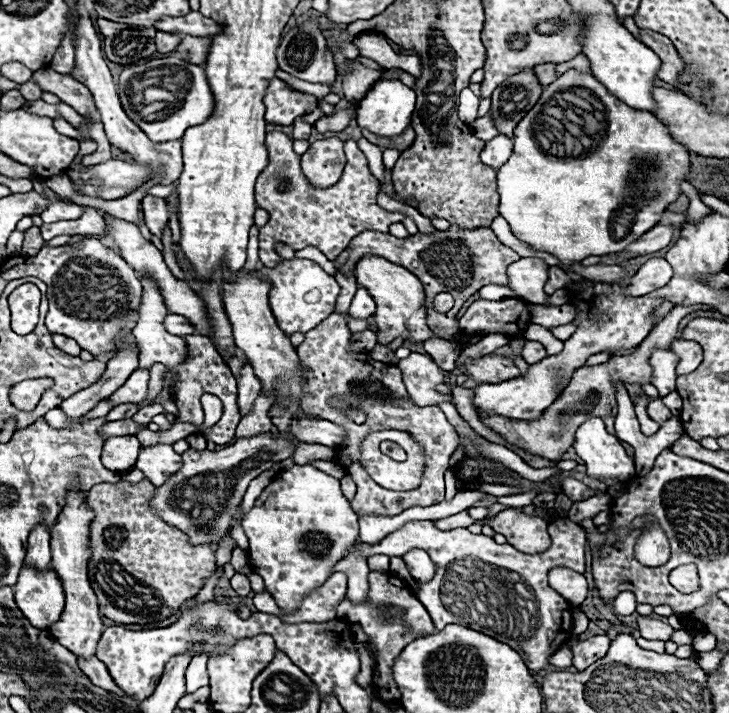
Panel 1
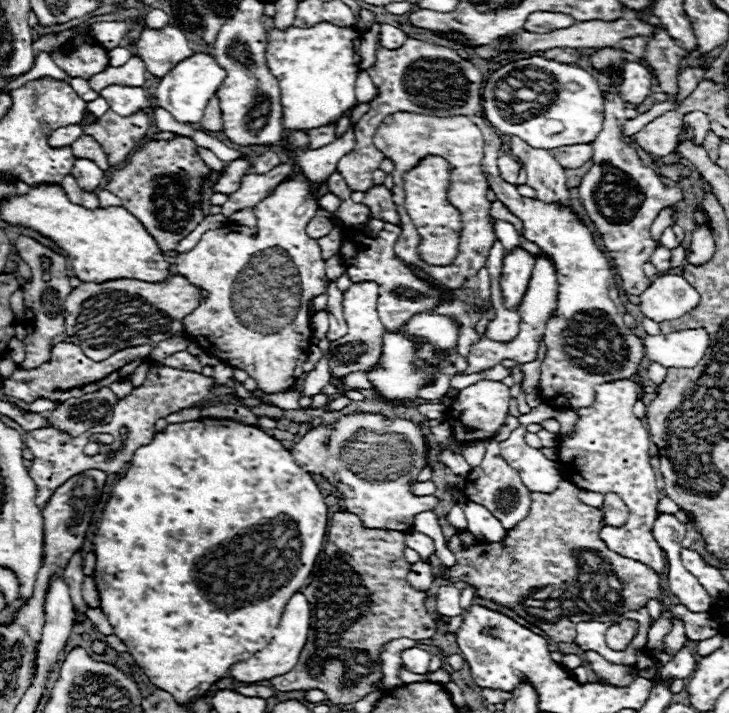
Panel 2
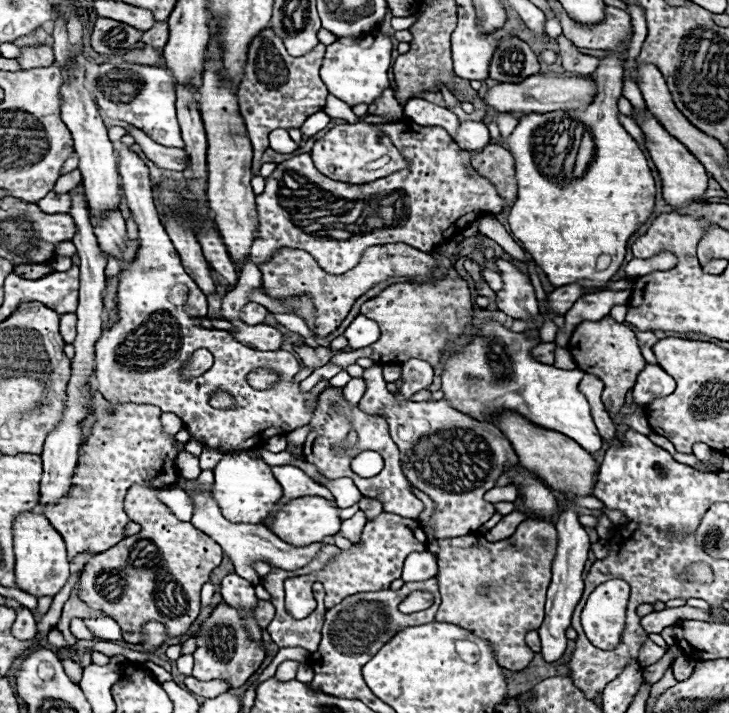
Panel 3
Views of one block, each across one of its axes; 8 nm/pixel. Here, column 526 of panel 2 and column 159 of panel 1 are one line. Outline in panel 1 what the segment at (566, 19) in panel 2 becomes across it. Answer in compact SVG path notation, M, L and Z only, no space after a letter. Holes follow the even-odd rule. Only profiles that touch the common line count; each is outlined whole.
M188 12L186 16L164 16L160 18L156 24L154 24L156 30L162 30L162 32L168 32L168 34L184 34L184 36L214 36L220 26L202 16L200 12Z

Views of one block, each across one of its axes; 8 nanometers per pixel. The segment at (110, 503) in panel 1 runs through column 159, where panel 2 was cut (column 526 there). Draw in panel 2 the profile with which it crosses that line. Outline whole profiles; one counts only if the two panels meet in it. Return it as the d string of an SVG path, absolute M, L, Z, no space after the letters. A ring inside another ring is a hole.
M568 480L558 482L558 488L550 494L532 492L530 514L522 522L518 522L514 530L508 530L502 542L476 542L472 546L464 546L460 540L460 532L456 532L450 538L450 550L456 556L456 564L452 568L442 566L442 576L450 582L464 582L464 584L474 586L476 596L514 610L526 622L542 628L554 642L574 642L578 622L584 622L590 618L598 622L616 622L622 614L630 610L640 610L650 600L662 602L664 596L662 596L660 576L640 562L614 554L598 538L598 530L602 528L600 524L602 516L606 518L606 524L610 526L622 526L628 520L626 504L616 494L606 494L604 512L602 512L598 508L592 508L580 502L578 494L580 494L580 488ZM580 572L592 576L592 592L566 592L572 584L578 582Z

